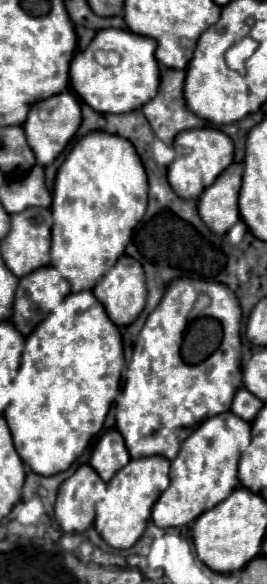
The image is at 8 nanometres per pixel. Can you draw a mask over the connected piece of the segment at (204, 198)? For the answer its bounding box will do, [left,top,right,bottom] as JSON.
[199,164,243,236]

